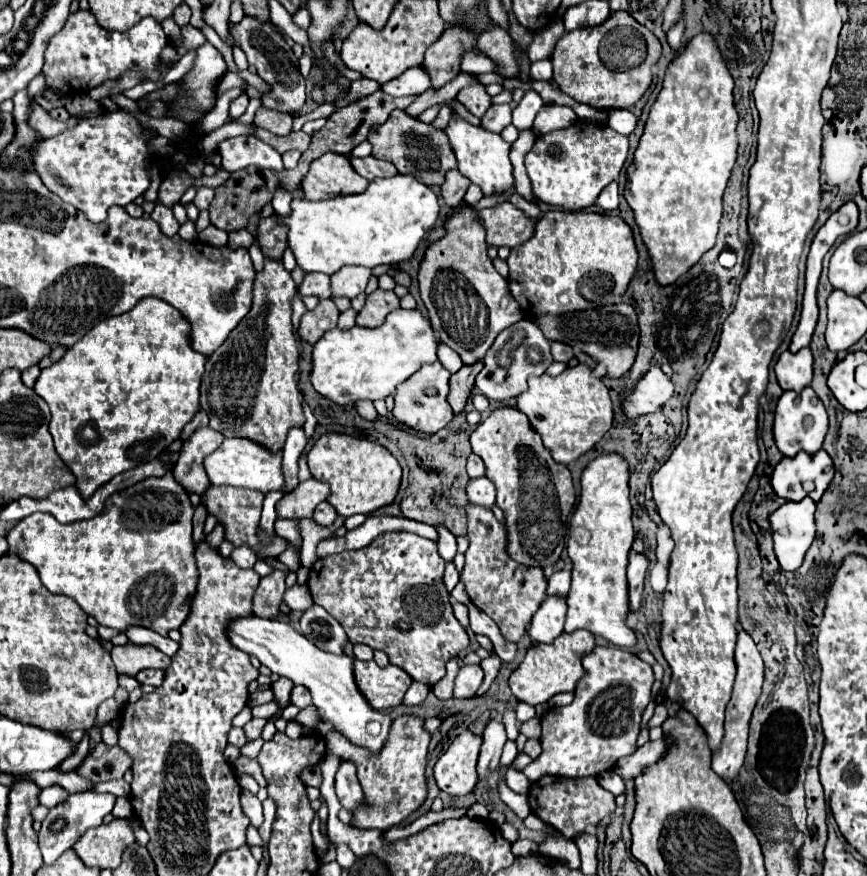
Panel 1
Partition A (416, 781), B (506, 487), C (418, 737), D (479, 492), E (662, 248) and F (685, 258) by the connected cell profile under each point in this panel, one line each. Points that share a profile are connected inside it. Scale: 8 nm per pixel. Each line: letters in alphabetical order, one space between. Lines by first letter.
A C
B
D
E F

